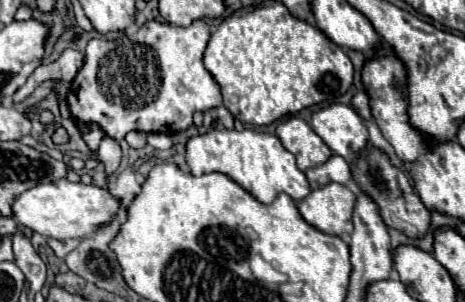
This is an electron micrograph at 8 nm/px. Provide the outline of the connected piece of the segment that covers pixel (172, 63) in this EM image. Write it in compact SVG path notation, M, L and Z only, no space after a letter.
M203 20L193 22L187 28L161 24L161 22L147 22L145 26L131 30L115 40L89 40L85 48L85 62L83 68L71 82L67 104L71 116L79 124L97 124L103 132L113 140L123 140L127 132L159 132L159 134L175 134L193 126L195 112L207 112L211 108L223 106L221 92L213 82L211 74L203 66L203 54L209 42L209 26Z

